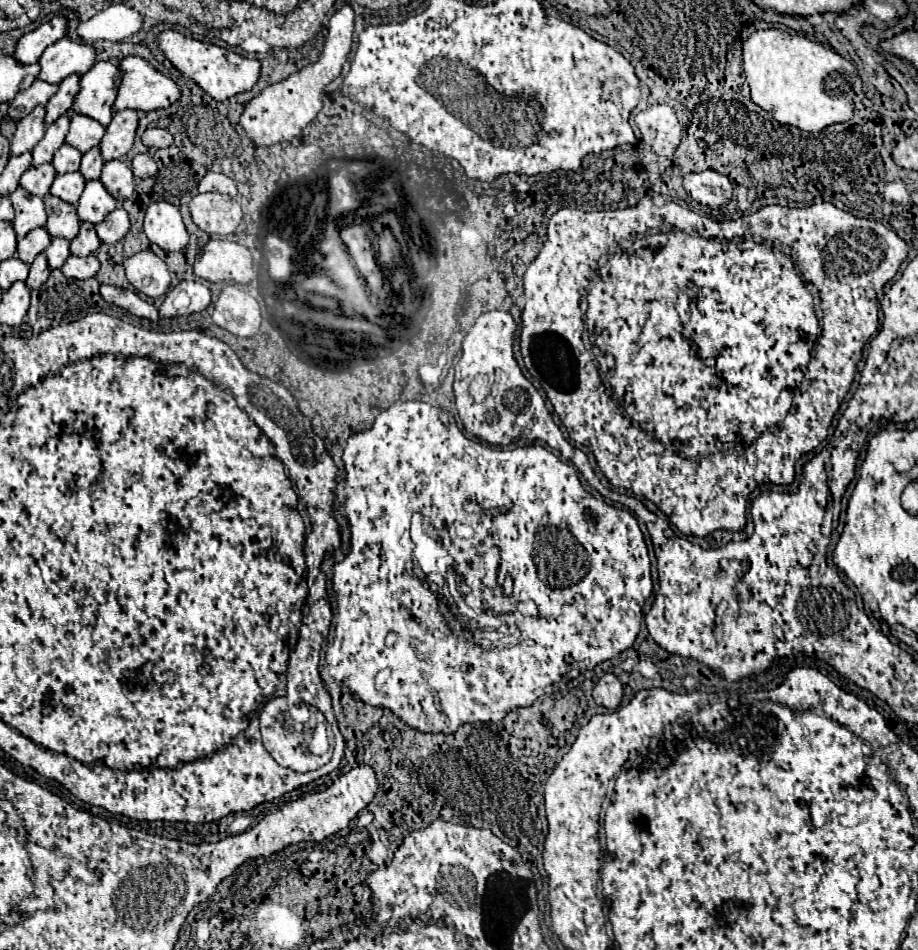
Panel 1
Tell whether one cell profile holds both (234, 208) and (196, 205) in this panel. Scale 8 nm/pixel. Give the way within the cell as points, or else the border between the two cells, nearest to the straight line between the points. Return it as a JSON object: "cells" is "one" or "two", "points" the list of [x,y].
{"cells":"one","points":[[216,205]]}

